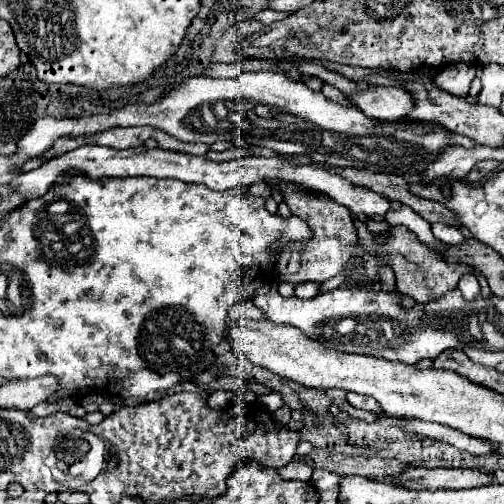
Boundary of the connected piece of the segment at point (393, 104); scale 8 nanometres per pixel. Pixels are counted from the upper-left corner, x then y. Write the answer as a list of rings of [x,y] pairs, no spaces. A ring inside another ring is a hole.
[[[368,88],[346,96],[368,118],[400,120],[412,108],[412,98],[402,88]]]

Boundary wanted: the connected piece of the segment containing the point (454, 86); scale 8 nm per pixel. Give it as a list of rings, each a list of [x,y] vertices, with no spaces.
[[[450,64],[446,68],[442,68],[434,80],[436,84],[454,94],[454,96],[460,96],[460,98],[466,98],[470,90],[470,82],[472,78],[476,76],[476,68],[474,66],[468,66],[468,64]]]

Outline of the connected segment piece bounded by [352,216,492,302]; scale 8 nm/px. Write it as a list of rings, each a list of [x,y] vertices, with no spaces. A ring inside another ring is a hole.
[[[352,216],[352,218],[354,218],[356,230],[358,230],[358,238],[360,238],[360,244],[362,244],[362,246],[366,246],[372,254],[378,252],[378,250],[388,250],[388,252],[392,252],[392,270],[394,270],[396,277],[397,289],[401,293],[408,294],[414,298],[416,302],[430,300],[432,296],[440,296],[440,294],[456,288],[460,276],[466,274],[466,272],[474,272],[474,275],[478,278],[481,286],[481,294],[484,298],[492,296],[487,280],[480,272],[472,270],[472,268],[468,268],[468,266],[464,266],[464,264],[450,264],[450,262],[442,260],[436,252],[432,252],[430,248],[426,248],[426,246],[416,238],[416,234],[410,232],[406,226],[394,226],[392,232],[390,232],[390,236],[388,236],[388,240],[386,240],[384,244],[376,244],[376,242],[374,242],[376,236],[368,232],[366,224],[358,222],[356,216]]]

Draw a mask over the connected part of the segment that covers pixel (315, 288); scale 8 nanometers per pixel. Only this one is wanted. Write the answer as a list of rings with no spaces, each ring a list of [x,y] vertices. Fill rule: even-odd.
[[[300,282],[294,286],[294,292],[298,298],[314,298],[320,294],[320,282]]]

